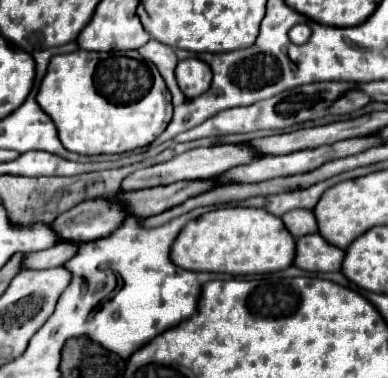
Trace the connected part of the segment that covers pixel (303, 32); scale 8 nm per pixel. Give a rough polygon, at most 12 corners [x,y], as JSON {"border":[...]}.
{"border":[[295,25],[289,31],[289,39],[297,45],[311,37],[307,25]]}

